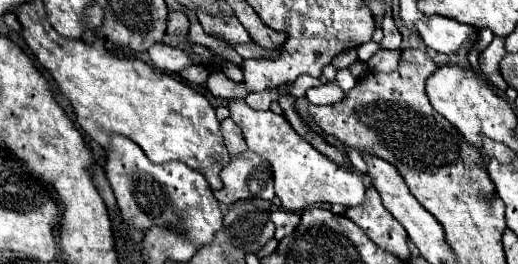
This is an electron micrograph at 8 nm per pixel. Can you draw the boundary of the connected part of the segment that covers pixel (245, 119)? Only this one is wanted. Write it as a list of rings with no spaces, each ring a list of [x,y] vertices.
[[[229,98],[227,102],[231,118],[243,130],[249,150],[255,150],[255,154],[271,164],[275,194],[285,210],[303,212],[305,208],[323,202],[353,208],[365,202],[365,186],[361,176],[315,152],[315,148],[305,138],[301,138],[283,116],[273,114],[271,110],[253,110],[243,98]]]

